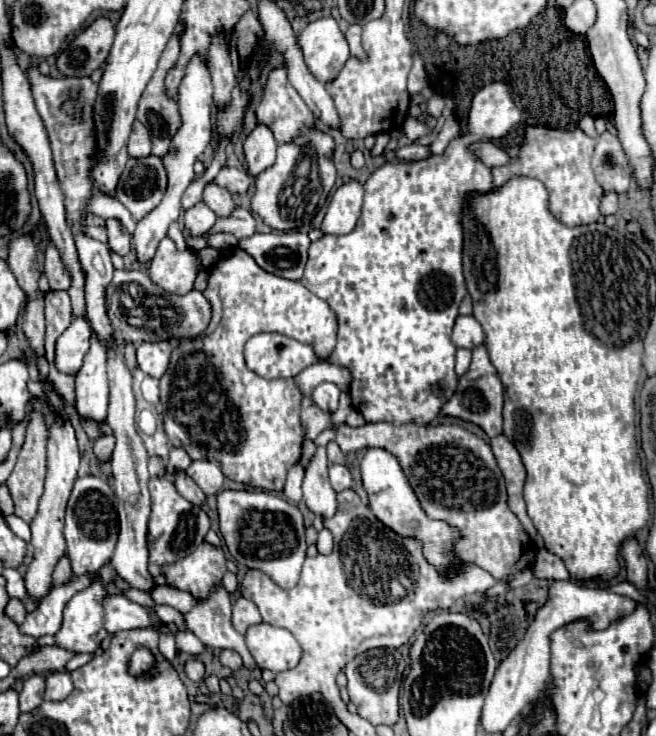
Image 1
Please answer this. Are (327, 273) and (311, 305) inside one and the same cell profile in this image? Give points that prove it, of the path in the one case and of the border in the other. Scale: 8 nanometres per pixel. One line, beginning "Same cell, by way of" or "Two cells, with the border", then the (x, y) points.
Two cells, with the border (301, 281), (312, 294), (326, 300), (326, 303), (330, 304), (337, 316), (337, 344), (331, 353), (331, 357), (327, 360)

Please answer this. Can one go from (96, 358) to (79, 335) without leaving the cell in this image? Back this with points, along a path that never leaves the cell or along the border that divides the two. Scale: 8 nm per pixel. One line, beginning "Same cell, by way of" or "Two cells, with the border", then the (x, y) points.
Two cells, with the border (75, 375), (78, 373), (78, 370), (82, 367), (84, 358), (86, 357), (88, 350), (90, 349), (90, 340), (93, 331)

